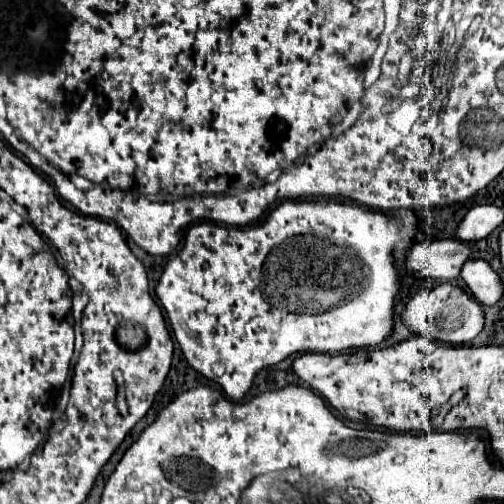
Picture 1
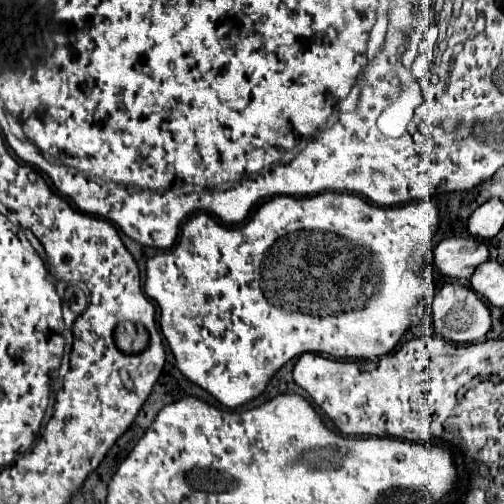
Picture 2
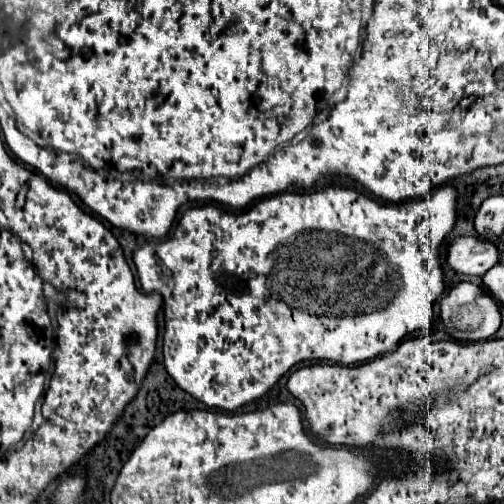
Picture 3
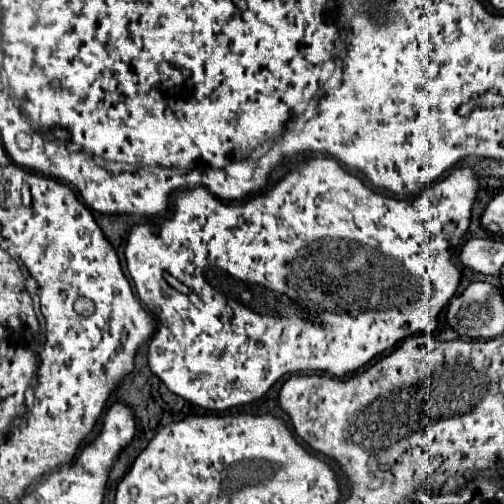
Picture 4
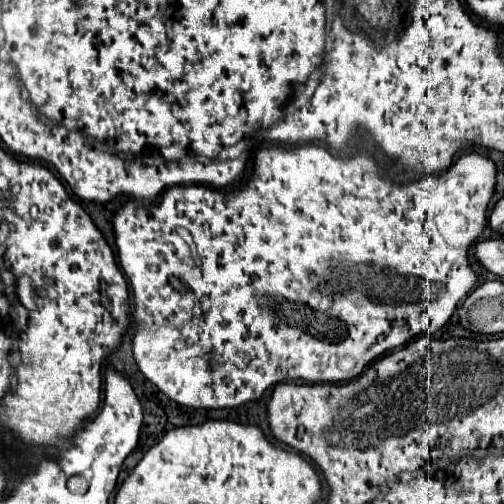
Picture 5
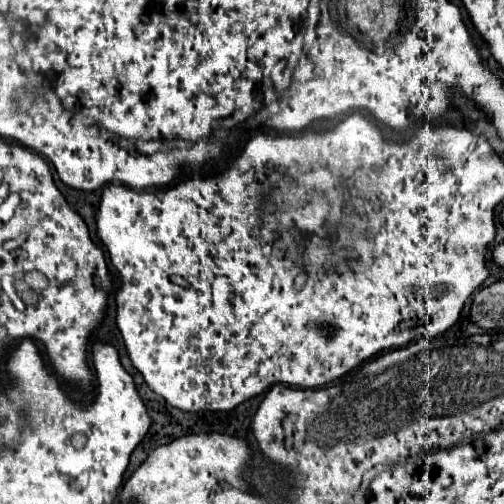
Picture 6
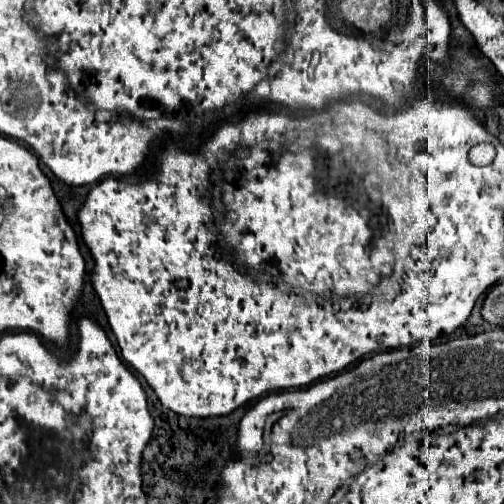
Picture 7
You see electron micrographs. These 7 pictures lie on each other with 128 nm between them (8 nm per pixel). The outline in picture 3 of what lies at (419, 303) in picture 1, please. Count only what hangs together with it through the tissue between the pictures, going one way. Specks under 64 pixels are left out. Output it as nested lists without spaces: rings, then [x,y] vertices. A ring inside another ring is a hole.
[[[460,282],[454,286],[442,300],[440,300],[440,320],[446,328],[446,334],[460,342],[476,342],[476,340],[488,340],[496,334],[500,328],[500,310],[488,292],[476,284]]]

